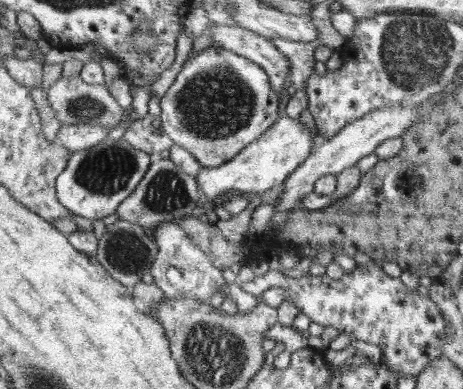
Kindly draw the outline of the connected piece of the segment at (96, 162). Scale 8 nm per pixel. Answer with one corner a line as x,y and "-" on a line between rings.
124,137
119,140
106,138
94,148
70,154
68,165
57,180
59,200
72,215
90,220
104,219
117,213
120,204
135,192
153,161
151,154
136,148

